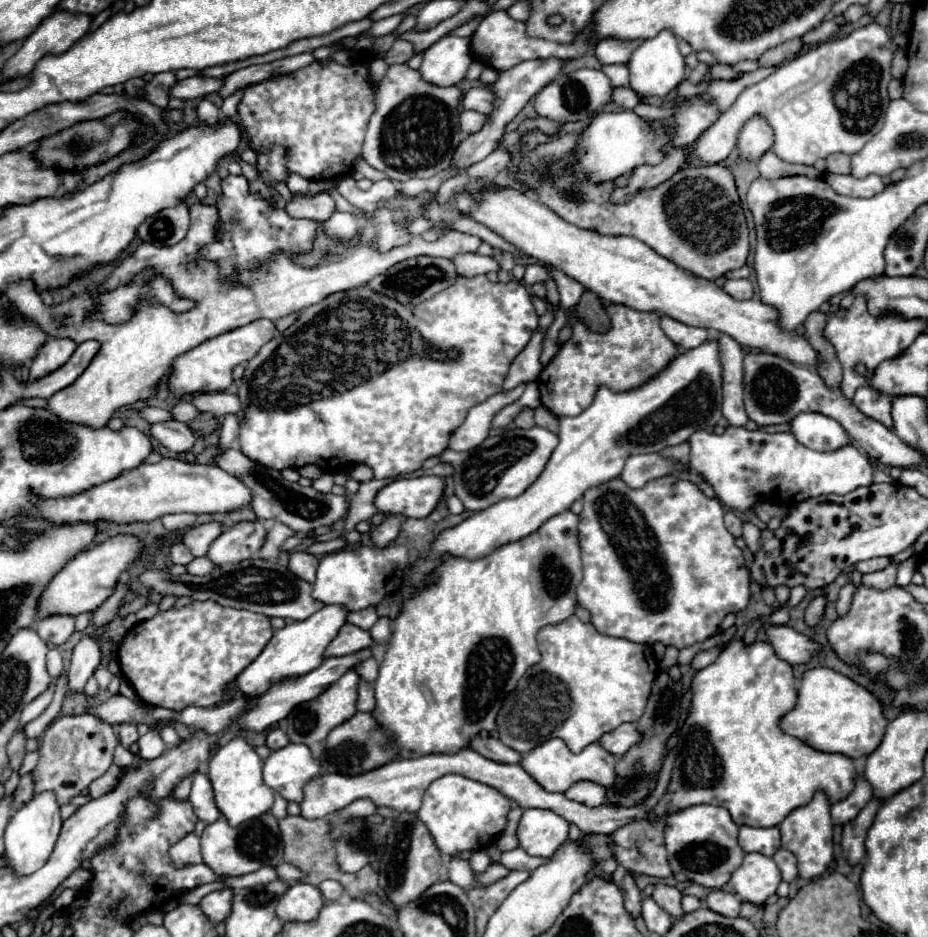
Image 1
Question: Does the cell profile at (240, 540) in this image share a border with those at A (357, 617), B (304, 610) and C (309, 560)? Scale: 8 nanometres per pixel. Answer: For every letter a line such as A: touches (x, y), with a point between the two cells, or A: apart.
A: apart
B: touches (236, 562)
C: apart

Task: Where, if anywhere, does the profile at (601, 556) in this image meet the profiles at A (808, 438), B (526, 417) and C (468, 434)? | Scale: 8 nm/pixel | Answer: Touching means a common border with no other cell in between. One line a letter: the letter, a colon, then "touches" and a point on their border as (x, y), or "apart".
A: apart
B: apart
C: apart

